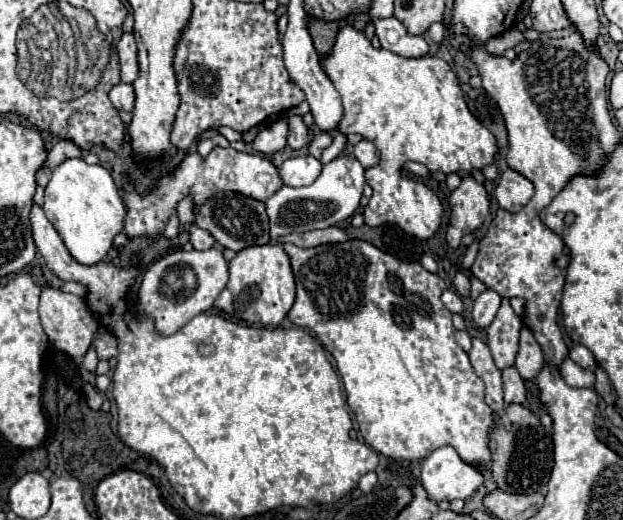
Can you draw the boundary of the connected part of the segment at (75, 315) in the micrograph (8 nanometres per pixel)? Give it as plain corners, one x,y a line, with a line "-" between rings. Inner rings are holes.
46,285
40,291
38,313
40,313
40,321
42,321
42,327
44,327
50,343
56,349
68,353
70,357
82,359
84,353
86,353
86,349
90,347
94,335
96,335
96,329
98,329
98,323
92,317
86,299
76,297
72,293
64,293
64,291
60,291
60,289
52,287
52,285

